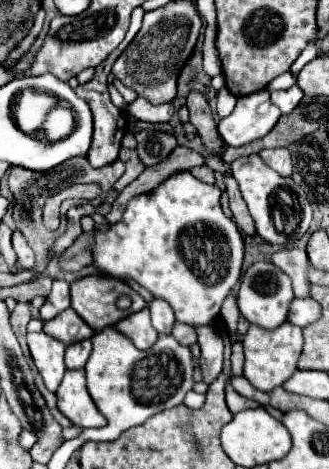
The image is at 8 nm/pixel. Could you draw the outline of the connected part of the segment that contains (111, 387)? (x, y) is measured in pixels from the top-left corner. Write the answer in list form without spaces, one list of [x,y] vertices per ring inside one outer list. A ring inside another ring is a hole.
[[[104,328],[102,332],[92,336],[92,344],[94,350],[90,354],[90,360],[86,362],[84,370],[86,370],[86,380],[88,380],[88,392],[92,396],[92,400],[102,414],[106,414],[108,424],[104,428],[96,428],[96,430],[84,430],[82,432],[82,440],[96,440],[96,442],[104,442],[104,440],[116,440],[124,430],[138,426],[142,422],[146,422],[150,416],[166,410],[166,408],[174,408],[178,404],[182,404],[184,394],[194,386],[194,360],[190,354],[190,348],[178,344],[172,336],[160,334],[156,344],[150,350],[138,350],[130,338],[122,336],[118,330],[114,328]]]

